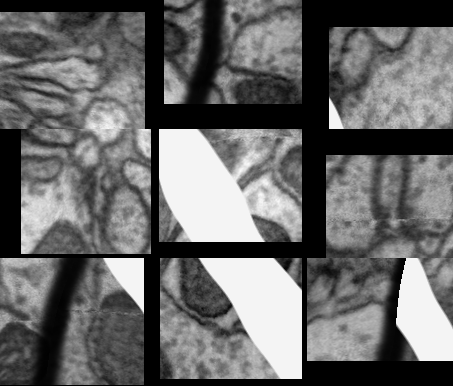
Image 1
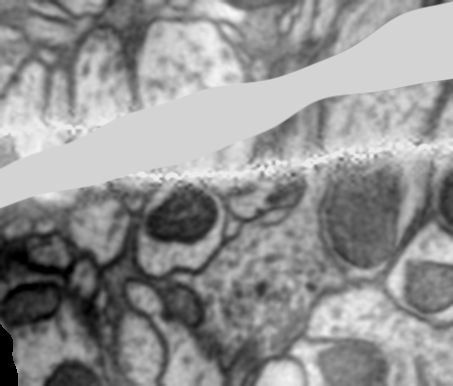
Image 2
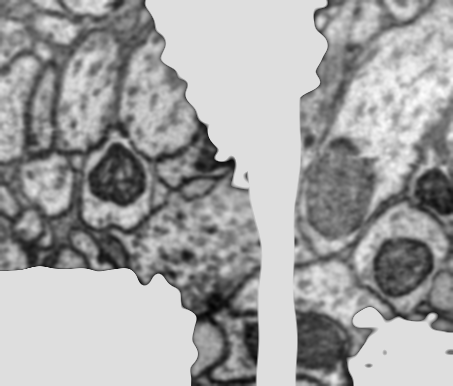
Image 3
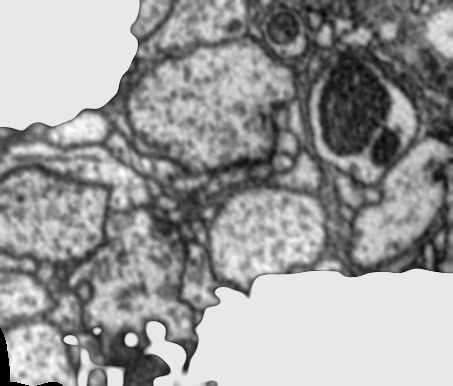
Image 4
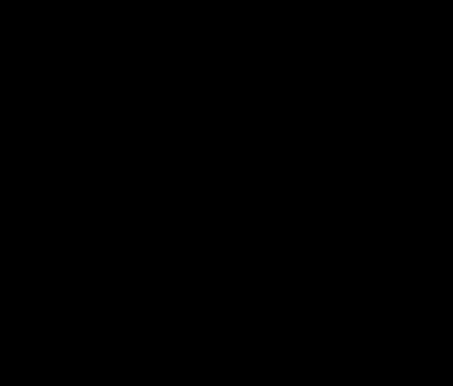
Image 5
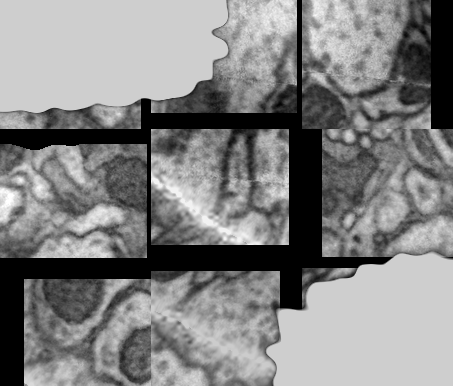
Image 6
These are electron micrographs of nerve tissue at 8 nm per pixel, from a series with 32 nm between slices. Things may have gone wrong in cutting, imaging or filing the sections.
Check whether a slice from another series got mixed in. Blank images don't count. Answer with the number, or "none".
4

